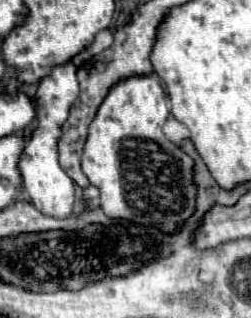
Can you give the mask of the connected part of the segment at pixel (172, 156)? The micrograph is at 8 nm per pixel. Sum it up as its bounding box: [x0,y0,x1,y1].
[81,75,195,233]

